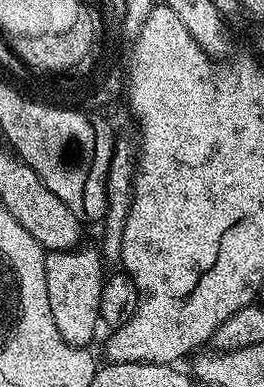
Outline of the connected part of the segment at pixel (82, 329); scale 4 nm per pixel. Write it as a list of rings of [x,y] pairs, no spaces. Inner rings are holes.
[[[87,244],[75,250],[53,250],[45,253],[44,263],[46,296],[50,296],[50,316],[54,316],[54,324],[58,324],[58,336],[71,346],[91,347],[96,326],[101,325],[100,297],[106,277],[101,251]]]

